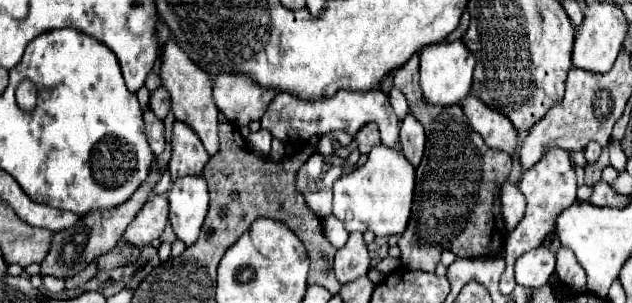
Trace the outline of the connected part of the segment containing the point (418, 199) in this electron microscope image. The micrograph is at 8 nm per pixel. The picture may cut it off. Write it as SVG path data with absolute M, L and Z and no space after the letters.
M418 55L410 57L396 73L394 73L394 85L402 89L402 93L408 99L410 113L424 125L426 131L430 131L434 123L434 137L426 137L426 151L416 167L416 189L414 189L414 205L412 205L412 217L408 223L408 229L398 239L398 247L402 251L402 263L408 270L422 270L434 272L441 259L443 251L458 253L458 257L482 257L486 251L498 251L504 245L504 219L502 219L502 207L500 207L500 187L508 179L512 169L512 159L504 151L490 149L484 139L468 125L466 115L462 113L460 105L452 107L436 107L428 105L420 83L418 83Z

